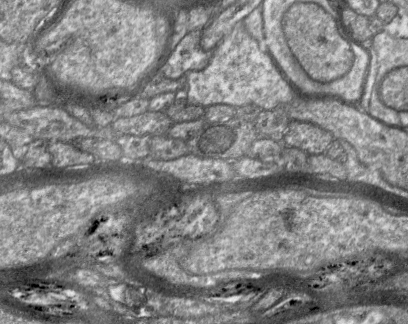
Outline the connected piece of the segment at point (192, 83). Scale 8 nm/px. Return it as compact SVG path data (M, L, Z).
M243 21L237 22L232 31L217 45L204 69L186 73L186 88L180 95L183 95L189 103L204 108L215 104L227 104L233 107L255 104L262 110L269 110L288 106L295 99L297 100L295 91L280 73L266 48L264 52L260 50L257 40L248 33Z

